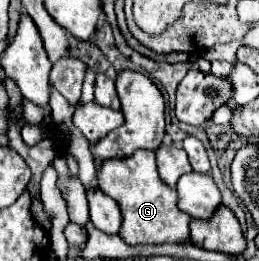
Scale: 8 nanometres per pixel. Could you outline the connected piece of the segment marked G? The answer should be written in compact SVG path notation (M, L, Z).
M136 150L128 158L112 158L104 160L102 168L98 170L98 184L104 194L114 198L122 212L122 228L120 236L126 244L162 244L162 242L182 242L190 236L190 216L176 208L176 190L168 188L160 180L154 152Z

